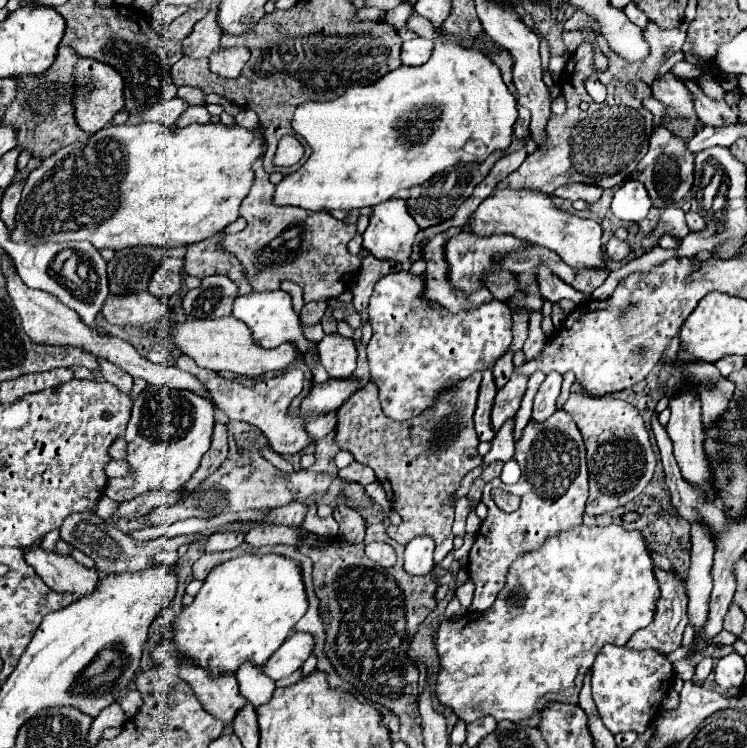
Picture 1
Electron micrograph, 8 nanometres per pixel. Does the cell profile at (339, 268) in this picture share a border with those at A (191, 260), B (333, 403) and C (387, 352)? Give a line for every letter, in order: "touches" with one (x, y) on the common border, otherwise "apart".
A: touches (239, 260)
B: apart
C: apart

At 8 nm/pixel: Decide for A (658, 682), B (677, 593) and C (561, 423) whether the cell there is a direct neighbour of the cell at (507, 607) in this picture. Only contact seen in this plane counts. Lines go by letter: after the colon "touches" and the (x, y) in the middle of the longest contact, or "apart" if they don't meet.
A: touches (602, 648)
B: touches (654, 610)
C: touches (515, 561)

